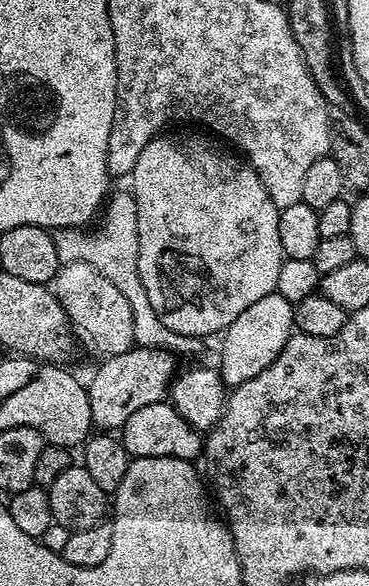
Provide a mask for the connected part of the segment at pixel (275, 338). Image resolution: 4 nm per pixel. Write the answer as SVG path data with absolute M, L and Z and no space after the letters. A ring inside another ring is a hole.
M273 291L257 300L246 311L232 321L223 332L221 354L217 364L221 379L226 387L232 388L246 383L259 372L263 372L279 356L287 340L295 332L296 311L294 303L289 302L280 291Z

